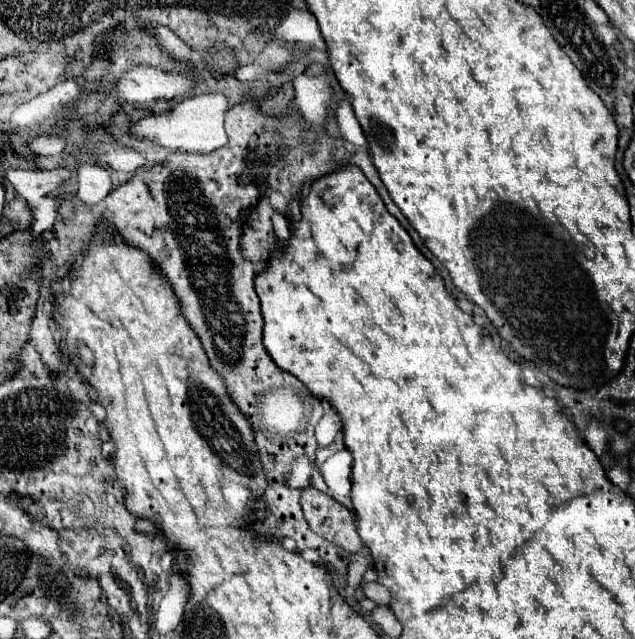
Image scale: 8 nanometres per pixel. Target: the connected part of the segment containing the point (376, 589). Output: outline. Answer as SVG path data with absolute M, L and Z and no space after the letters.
M367 582L367 584L361 584L361 588L363 588L365 596L367 596L369 600L373 600L375 604L385 604L385 606L389 606L391 600L393 600L391 592L385 590L385 586L381 586L379 582Z

